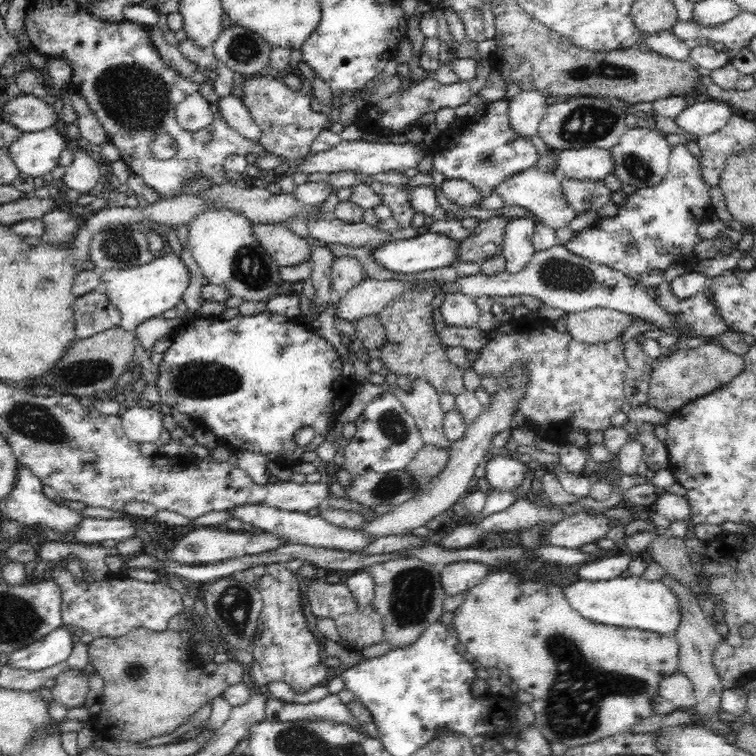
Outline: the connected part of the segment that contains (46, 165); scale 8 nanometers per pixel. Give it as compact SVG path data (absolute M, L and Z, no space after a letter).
M54 127L40 132L24 132L8 147L19 172L33 178L50 172L68 146L68 138Z

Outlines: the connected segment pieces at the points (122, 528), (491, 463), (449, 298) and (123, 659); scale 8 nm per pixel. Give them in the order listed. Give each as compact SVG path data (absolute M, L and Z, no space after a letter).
M84 517L83 523L76 528L76 532L74 532L74 538L78 541L78 543L83 543L86 545L100 544L106 540L114 540L117 542L130 540L134 538L134 534L138 533L134 532L134 524L136 522L126 522L126 519L120 520L106 520L103 518L86 518Z
M495 452L485 463L486 475L482 484L488 491L510 491L520 488L528 474L526 463L506 457L503 452Z
M448 292L441 304L441 316L448 326L465 328L478 327L482 311L475 298L460 292Z
M134 628L124 636L116 638L92 639L87 644L89 662L95 671L104 679L103 693L99 698L100 712L90 718L89 722L98 737L110 740L127 740L128 742L141 743L143 740L172 734L184 722L190 720L204 704L223 694L232 684L240 683L246 674L250 674L249 664L241 664L231 655L219 659L218 668L212 674L200 668L192 668L189 662L191 651L187 642L182 639L178 631L164 630L154 632L147 628Z

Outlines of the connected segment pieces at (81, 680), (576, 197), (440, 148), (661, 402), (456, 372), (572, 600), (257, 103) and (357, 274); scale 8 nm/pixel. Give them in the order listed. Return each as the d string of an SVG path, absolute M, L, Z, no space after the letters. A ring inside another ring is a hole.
M66 670L56 678L51 689L53 700L64 705L68 710L84 706L89 690L90 675L85 670Z
M562 177L562 192L565 199L576 214L584 211L593 211L608 204L612 190L604 185L604 180L575 180L575 178Z
M506 99L492 101L490 105L478 108L472 118L461 120L432 138L429 148L433 170L444 174L447 180L468 182L480 195L488 197L502 181L534 167L539 156L536 147L530 138L520 137L512 131L508 108Z
M709 340L697 348L684 346L668 356L661 354L653 362L647 405L672 414L684 404L722 388L742 370L744 370L744 357Z
M439 284L422 286L404 292L400 298L390 300L377 314L379 322L385 330L386 340L379 348L384 368L388 368L398 376L412 378L423 378L427 380L439 395L450 393L458 396L466 390L464 387L464 369L454 365L446 357L446 345L440 341L439 334L436 334L434 318L432 317L432 299L439 290Z
M638 576L617 577L598 582L579 579L562 590L565 599L574 610L586 620L601 625L673 635L680 622L679 599L664 580L651 581Z
M250 76L243 83L246 92L243 104L248 108L254 121L260 126L262 137L257 142L267 152L283 156L285 160L296 161L310 155L310 145L325 130L327 116L319 111L310 112L310 96L294 92L280 80L268 76Z
M354 257L335 258L331 266L331 289L336 299L343 297L366 277L362 264Z

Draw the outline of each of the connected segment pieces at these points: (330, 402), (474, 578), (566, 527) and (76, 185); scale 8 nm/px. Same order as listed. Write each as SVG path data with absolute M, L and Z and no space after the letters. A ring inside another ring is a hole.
M252 312L252 315L236 315L234 318L224 322L220 322L220 317L208 320L206 317L196 316L192 318L188 325L177 328L176 333L171 336L170 347L164 352L162 361L160 362L157 372L158 378L155 380L160 402L168 404L170 408L191 416L194 421L197 421L201 427L212 432L214 436L222 441L222 444L230 449L239 451L260 452L266 454L267 458L276 461L283 467L292 467L296 462L300 462L304 452L315 452L316 448L324 442L328 431L336 424L337 417L348 401L354 396L357 381L352 376L344 376L344 363L340 359L340 352L332 346L332 340L325 340L324 336L320 336L320 332L316 331L312 321L303 317L288 317L277 314L276 312ZM311 426L314 430L314 438L309 444L300 446L294 442L293 436L298 430Z
M454 561L440 568L441 584L447 597L470 591L488 576L490 568L479 561Z
M573 514L558 522L554 528L548 528L542 537L548 545L576 550L584 544L606 538L610 530L610 519L602 514Z
M77 149L73 155L73 162L65 170L64 185L78 193L88 194L101 177L99 159L88 155L82 149Z

